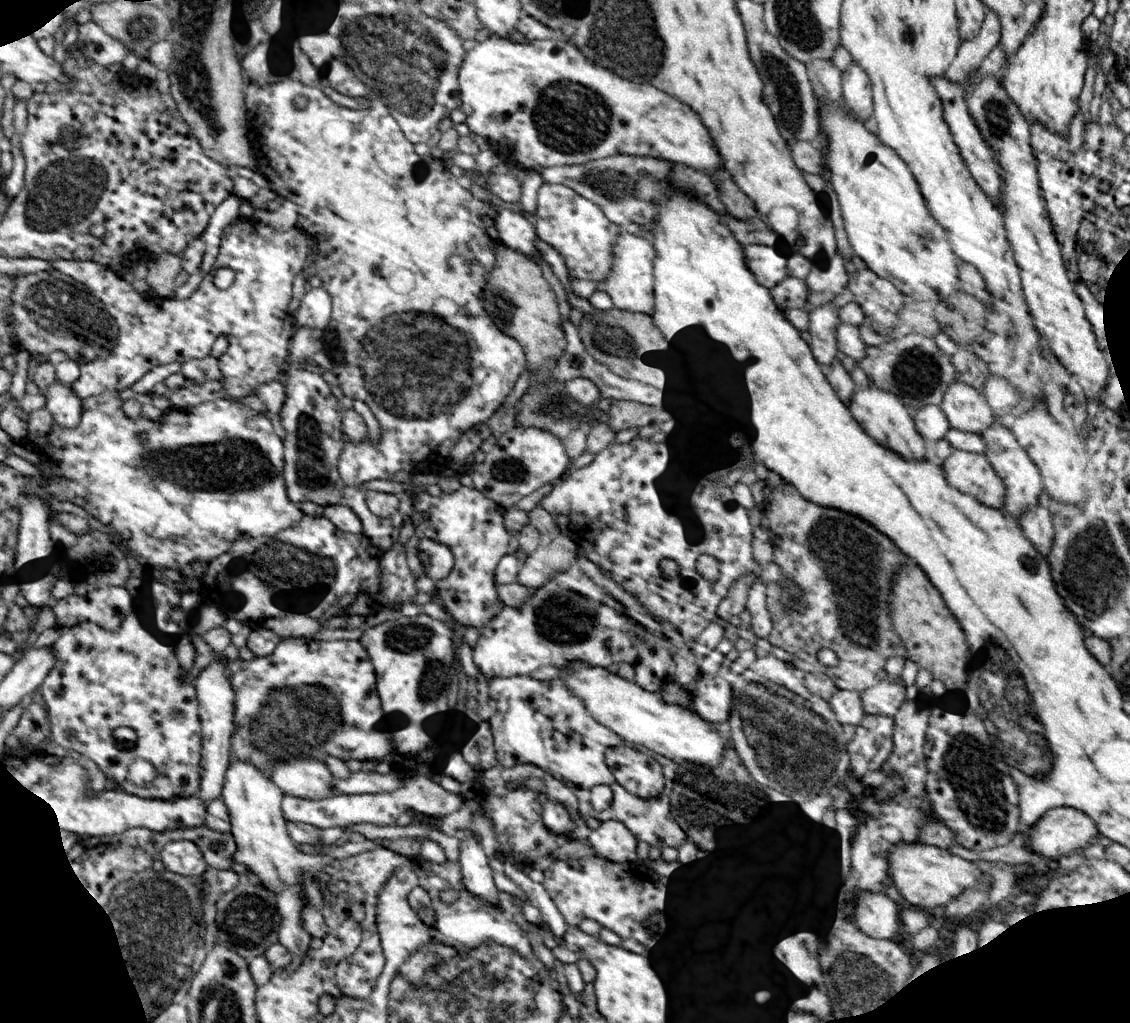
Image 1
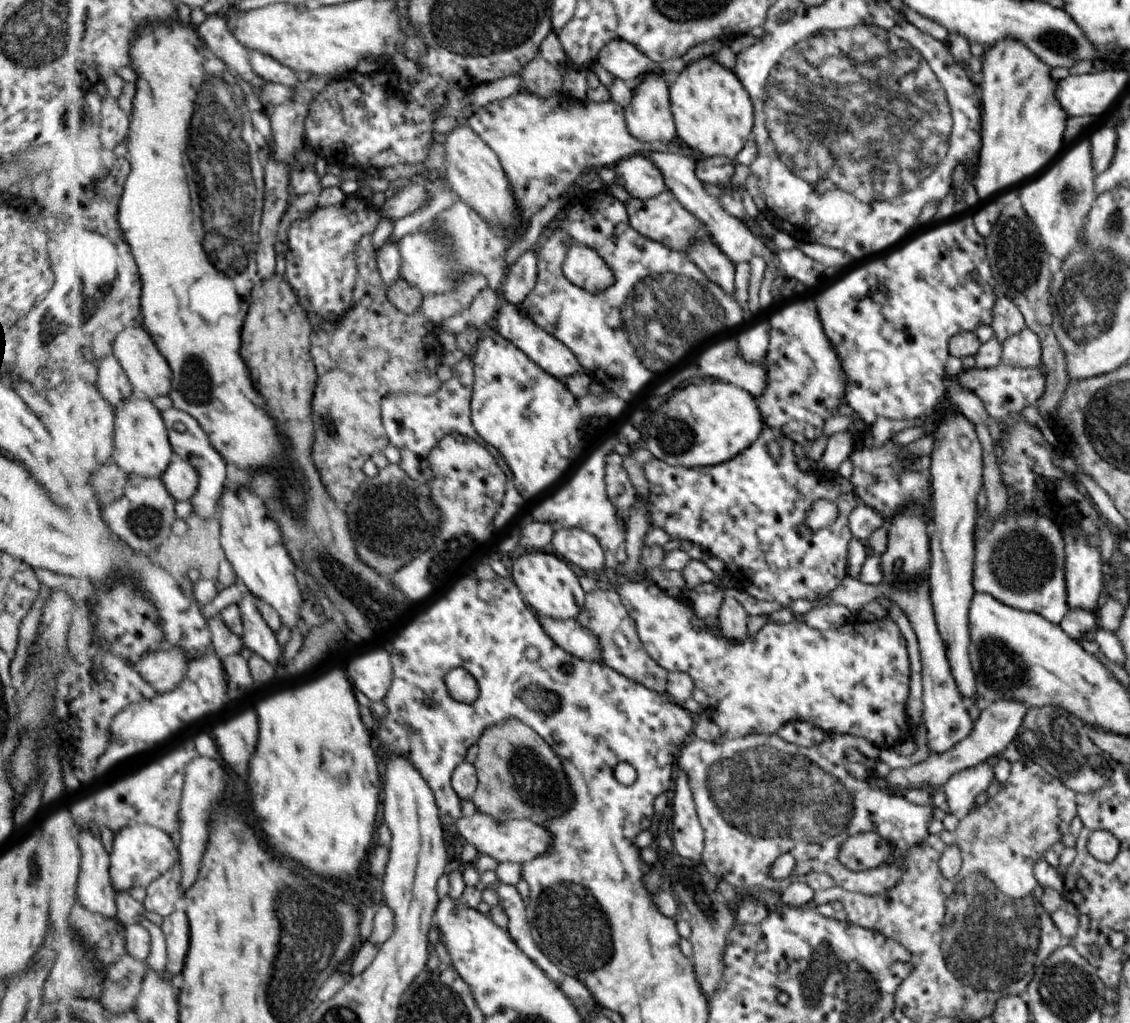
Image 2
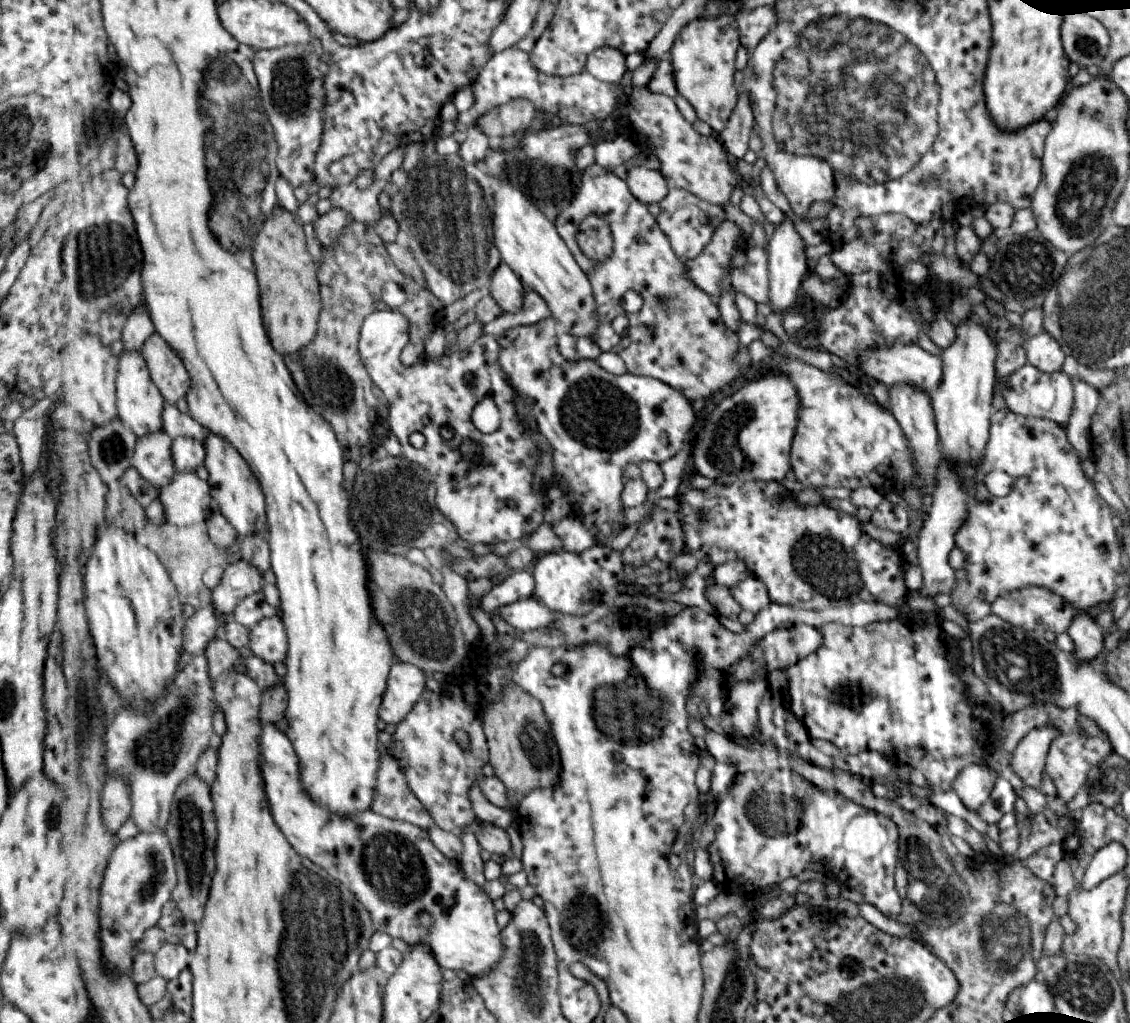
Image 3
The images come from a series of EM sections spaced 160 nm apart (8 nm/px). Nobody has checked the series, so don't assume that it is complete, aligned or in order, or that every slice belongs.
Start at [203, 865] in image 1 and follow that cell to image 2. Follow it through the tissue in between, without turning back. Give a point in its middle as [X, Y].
[1022, 350]

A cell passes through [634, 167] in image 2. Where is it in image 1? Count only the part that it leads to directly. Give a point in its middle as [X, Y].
[612, 841]

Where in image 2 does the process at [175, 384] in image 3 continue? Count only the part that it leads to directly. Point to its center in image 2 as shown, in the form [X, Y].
[151, 373]

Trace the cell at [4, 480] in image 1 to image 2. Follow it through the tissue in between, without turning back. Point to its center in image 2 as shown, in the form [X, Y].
[972, 941]

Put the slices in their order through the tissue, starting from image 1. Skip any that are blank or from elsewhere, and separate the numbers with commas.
1, 3, 2

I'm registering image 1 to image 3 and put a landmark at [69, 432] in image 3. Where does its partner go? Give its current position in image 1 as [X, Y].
[1050, 381]

